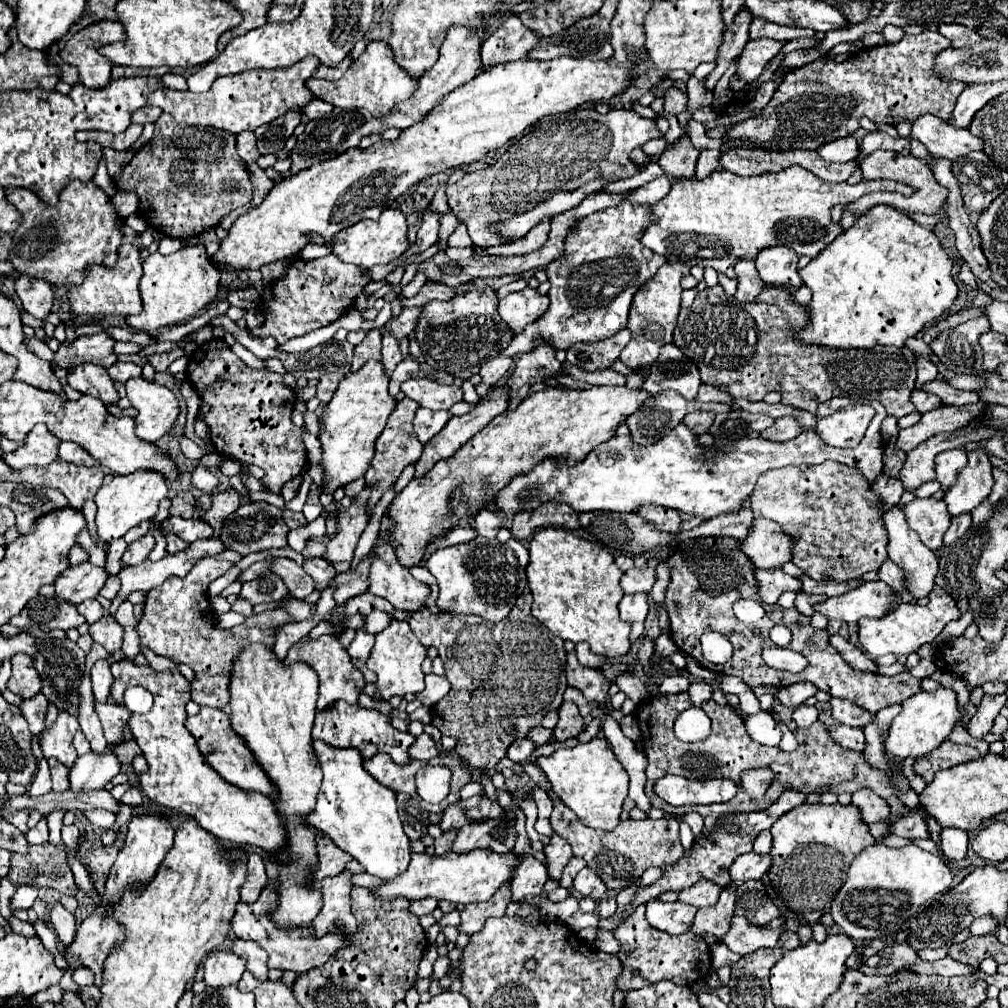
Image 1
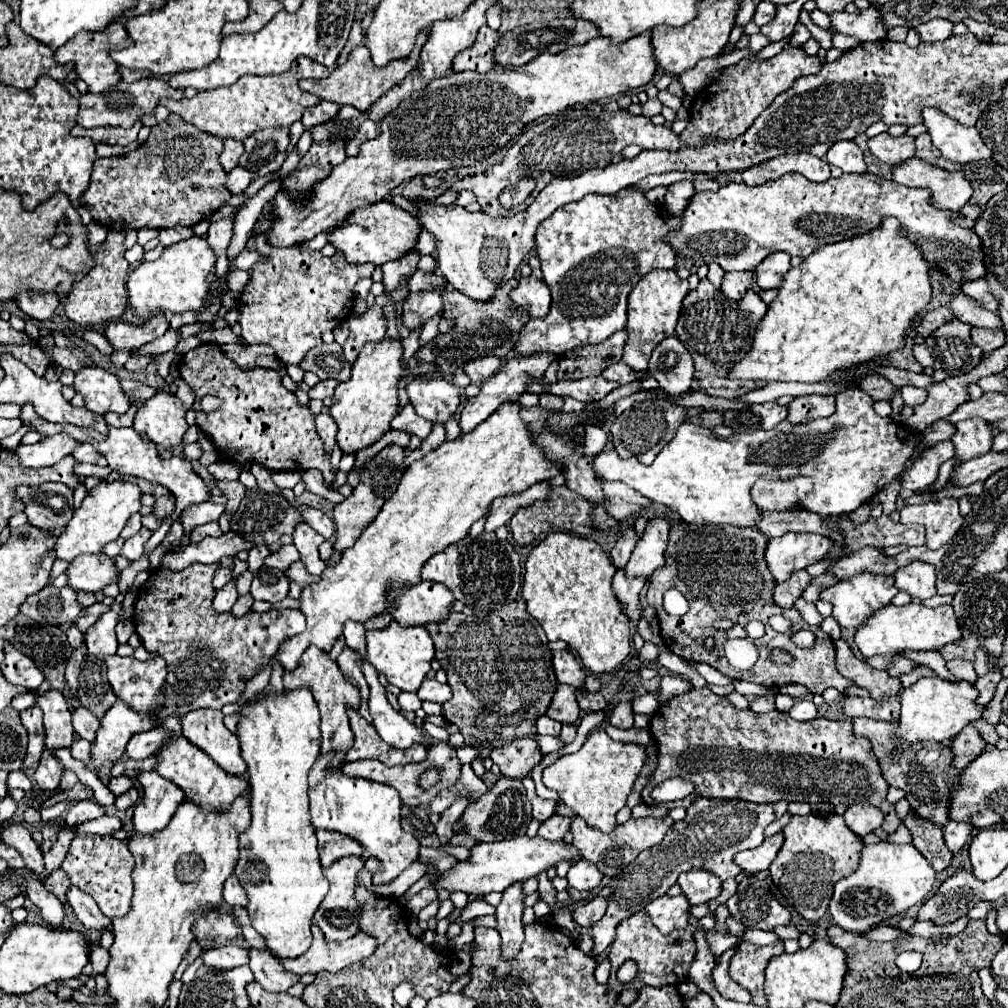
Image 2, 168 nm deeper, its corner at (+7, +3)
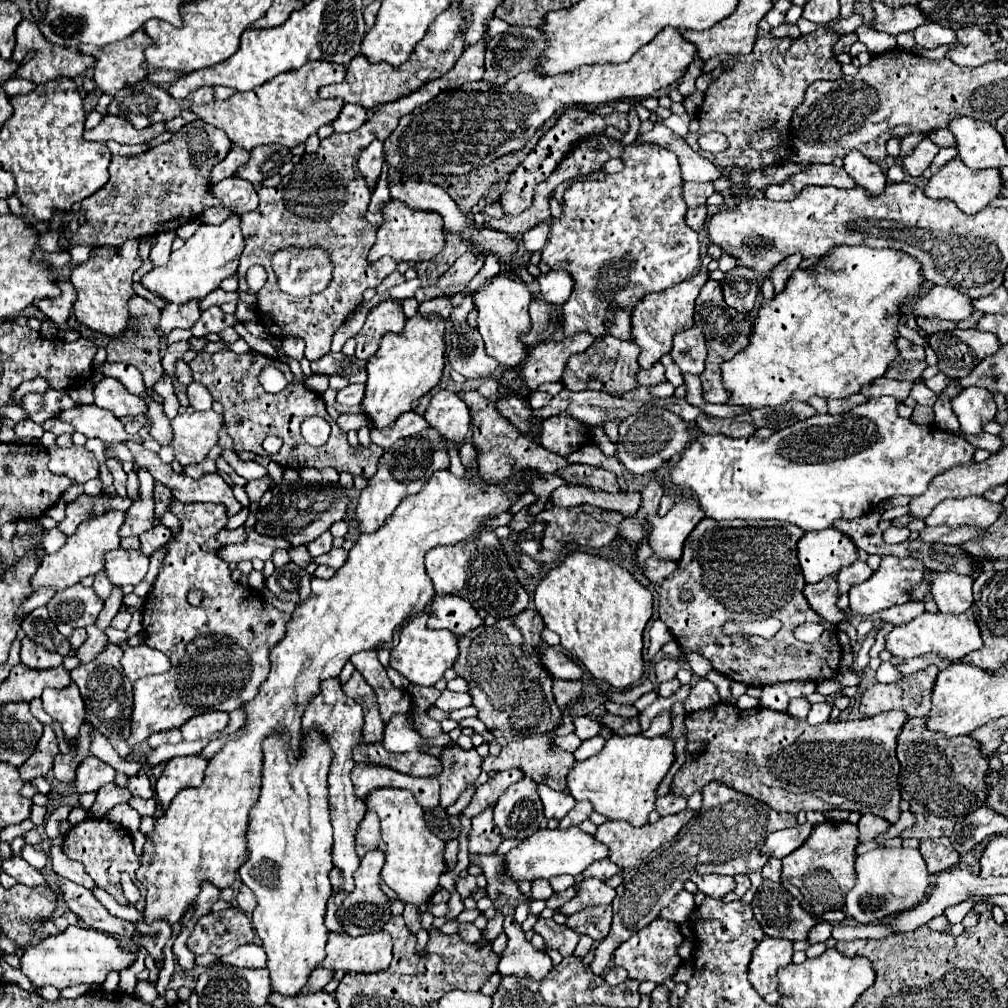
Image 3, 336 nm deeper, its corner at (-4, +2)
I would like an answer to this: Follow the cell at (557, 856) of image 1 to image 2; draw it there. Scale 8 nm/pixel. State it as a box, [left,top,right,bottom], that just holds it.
[539,815,571,841]

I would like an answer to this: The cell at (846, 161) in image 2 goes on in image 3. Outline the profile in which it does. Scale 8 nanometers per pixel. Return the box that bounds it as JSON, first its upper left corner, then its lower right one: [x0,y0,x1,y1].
[844,152,886,196]

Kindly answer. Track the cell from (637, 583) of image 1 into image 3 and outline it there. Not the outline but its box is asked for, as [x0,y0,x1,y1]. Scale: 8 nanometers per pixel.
[648,500,704,562]

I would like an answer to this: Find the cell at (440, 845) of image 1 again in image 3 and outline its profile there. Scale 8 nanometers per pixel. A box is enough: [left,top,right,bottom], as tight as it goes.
[462,770,524,818]

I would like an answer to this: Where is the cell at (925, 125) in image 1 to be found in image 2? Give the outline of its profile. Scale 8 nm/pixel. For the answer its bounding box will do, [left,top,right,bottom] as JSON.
[923,109,991,165]

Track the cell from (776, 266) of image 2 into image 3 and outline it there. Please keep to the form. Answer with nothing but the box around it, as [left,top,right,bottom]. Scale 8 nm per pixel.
[770,254,802,294]

